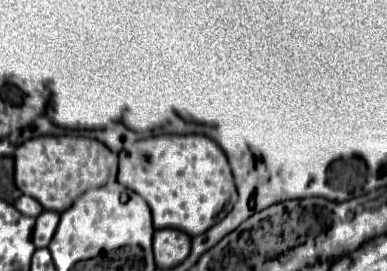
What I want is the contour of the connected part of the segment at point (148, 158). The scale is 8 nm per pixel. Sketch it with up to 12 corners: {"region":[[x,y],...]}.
{"region":[[206,135],[120,151],[118,183],[154,229],[206,233],[238,193]]}

